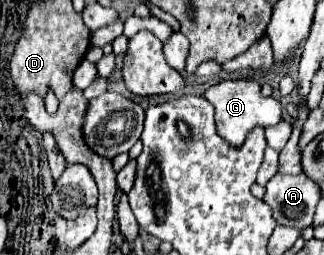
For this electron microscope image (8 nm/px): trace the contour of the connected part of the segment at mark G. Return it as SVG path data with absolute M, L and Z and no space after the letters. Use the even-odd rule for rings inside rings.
M225 80L225 82L219 82L211 88L207 88L207 92L203 96L215 108L217 132L233 146L241 146L247 132L251 132L251 128L255 128L255 126L267 128L267 126L279 124L283 120L279 102L275 98L265 98L261 94L261 86L255 80Z

